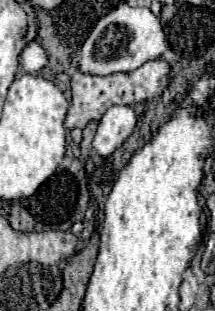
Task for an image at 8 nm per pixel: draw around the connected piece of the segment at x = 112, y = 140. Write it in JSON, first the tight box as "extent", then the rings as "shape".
{"extent":[94,106,136,156],"shape":[[[112,106],[102,116],[96,136],[94,136],[94,150],[98,156],[110,156],[116,148],[124,144],[124,140],[136,128],[136,114],[130,106]]]}

